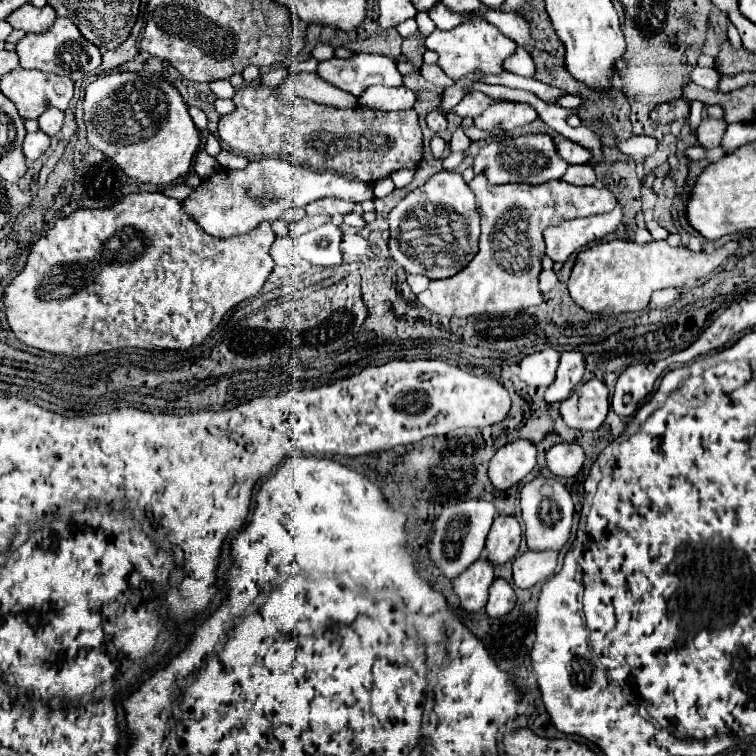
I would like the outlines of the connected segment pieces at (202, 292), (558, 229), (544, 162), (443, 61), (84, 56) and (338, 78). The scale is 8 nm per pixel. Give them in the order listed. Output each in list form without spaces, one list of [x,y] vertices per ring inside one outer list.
[[[162,192],[126,196],[108,210],[76,210],[32,244],[24,270],[6,286],[6,318],[18,340],[54,354],[84,356],[126,346],[186,350],[198,346],[230,308],[262,290],[274,268],[268,254],[272,242],[270,222],[242,236],[212,238],[184,210],[182,200]]]
[[[616,204],[612,212],[574,218],[566,220],[560,226],[550,226],[544,232],[546,256],[550,256],[554,262],[566,262],[582,246],[612,234],[620,222],[622,222],[622,206]]]
[[[524,134],[500,138],[486,144],[474,156],[474,172],[484,174],[490,184],[508,184],[508,182],[528,182],[528,184],[544,184],[548,180],[560,180],[568,170],[568,162],[560,158],[554,138],[548,134]]]
[[[466,12],[462,24],[452,30],[434,30],[426,38],[426,48],[438,54],[438,66],[452,78],[462,80],[468,74],[482,74],[482,76],[498,76],[504,70],[504,60],[508,60],[516,52],[516,42],[506,38],[494,24],[486,18]]]
[[[58,18],[50,32],[26,34],[18,42],[16,52],[20,56],[22,68],[36,68],[36,70],[42,70],[42,72],[54,72],[58,76],[70,76],[74,82],[80,80],[82,76],[86,76],[88,72],[94,72],[102,64],[100,50],[92,42],[88,42],[78,32],[78,28],[66,18]]]
[[[354,54],[352,58],[330,58],[320,62],[318,74],[334,86],[360,96],[370,86],[402,86],[396,62],[382,54]]]

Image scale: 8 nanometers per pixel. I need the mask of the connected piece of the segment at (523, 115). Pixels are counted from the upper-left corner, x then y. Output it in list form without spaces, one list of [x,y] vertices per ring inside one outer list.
[[[492,102],[484,114],[474,118],[474,126],[484,132],[490,132],[498,138],[496,132],[512,134],[514,128],[526,126],[538,118],[538,112],[530,104],[520,102]]]

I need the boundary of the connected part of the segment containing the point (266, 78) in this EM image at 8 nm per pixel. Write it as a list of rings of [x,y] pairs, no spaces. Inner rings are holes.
[[[286,66],[284,68],[276,68],[276,70],[270,70],[268,74],[264,74],[262,82],[266,86],[280,86],[288,78],[288,74],[290,74],[290,70]]]

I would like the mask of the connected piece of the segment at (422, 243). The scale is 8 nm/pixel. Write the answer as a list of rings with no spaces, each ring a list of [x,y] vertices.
[[[440,170],[428,178],[426,184],[408,192],[388,214],[390,222],[390,254],[408,274],[424,274],[432,280],[450,278],[460,272],[468,262],[478,254],[478,236],[480,236],[480,216],[474,206],[474,194],[462,180],[458,172]]]

